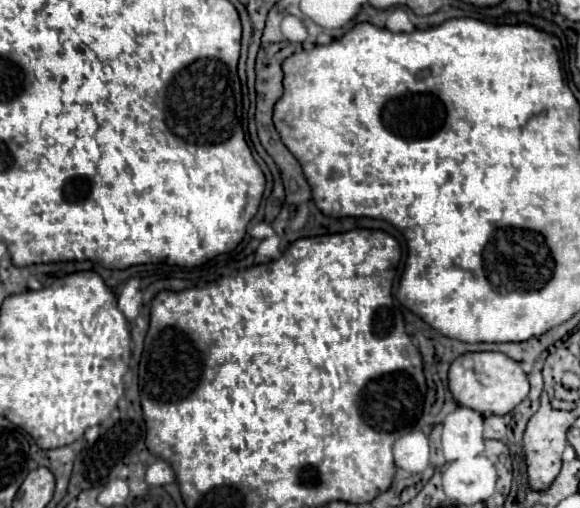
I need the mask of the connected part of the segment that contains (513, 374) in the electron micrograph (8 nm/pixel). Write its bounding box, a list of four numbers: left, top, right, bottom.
[448,353,530,415]

